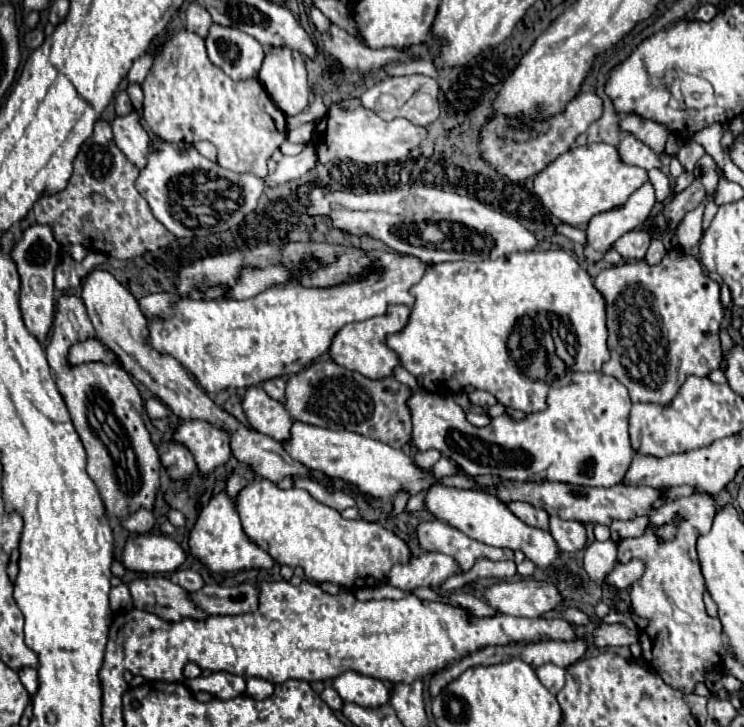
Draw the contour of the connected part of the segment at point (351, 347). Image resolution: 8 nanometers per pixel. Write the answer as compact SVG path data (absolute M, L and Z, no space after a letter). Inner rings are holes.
M389 306L385 316L369 318L365 322L355 322L355 324L349 324L349 326L341 328L337 332L337 338L331 344L331 350L329 350L333 360L339 366L345 366L347 370L359 372L359 374L363 374L367 378L373 378L373 380L393 376L393 370L397 366L401 366L401 360L399 360L397 352L393 352L387 346L387 336L401 332L409 322L409 314L411 314L411 308L407 308L407 306Z

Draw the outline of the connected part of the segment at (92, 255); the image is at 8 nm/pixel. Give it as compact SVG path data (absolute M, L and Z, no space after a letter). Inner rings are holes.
M89 252L89 256L83 262L75 262L69 256L65 256L61 260L61 264L57 266L55 272L55 288L59 292L71 292L77 290L83 282L83 278L97 266L103 264L107 260L107 255L101 252Z

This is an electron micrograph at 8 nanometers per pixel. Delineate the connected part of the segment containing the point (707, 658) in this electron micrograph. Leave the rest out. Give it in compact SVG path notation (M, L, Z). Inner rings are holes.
M711 494L687 496L669 500L649 514L649 524L639 538L625 538L617 544L617 560L629 562L633 558L645 562L645 574L631 584L631 610L649 618L649 626L641 632L643 662L651 666L669 686L691 692L697 682L705 680L709 668L723 666L727 638L717 618L709 618L703 604L705 580L701 574L695 542L713 524L717 506ZM673 524L675 536L665 540L657 528Z

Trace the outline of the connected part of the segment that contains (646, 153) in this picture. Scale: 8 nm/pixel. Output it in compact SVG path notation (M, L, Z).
M625 132L621 138L621 144L617 146L619 154L623 158L623 162L629 162L633 166L641 166L645 170L653 170L653 168L661 168L661 156L657 152L653 152L647 144L643 144L641 140L637 140L633 134Z

